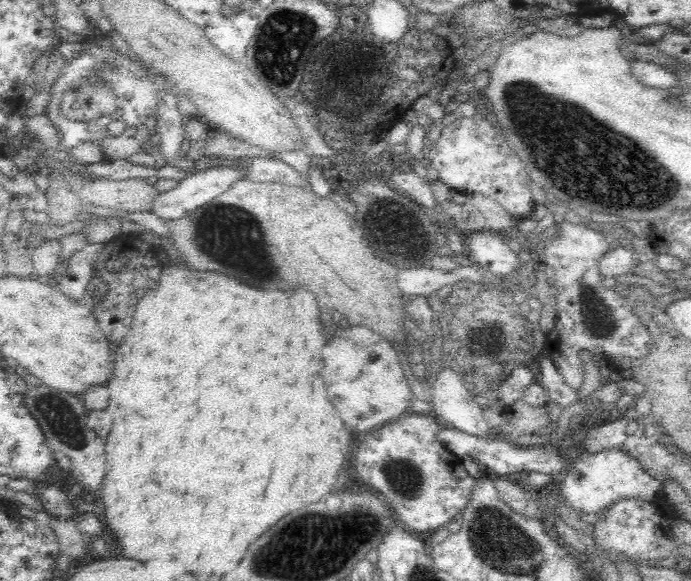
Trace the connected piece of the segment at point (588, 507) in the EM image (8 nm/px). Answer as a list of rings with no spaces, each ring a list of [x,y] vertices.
[[[602,449],[600,452],[584,454],[574,459],[557,485],[566,500],[565,508],[576,516],[579,512],[600,514],[608,505],[622,499],[654,501],[663,492],[660,481],[644,471],[638,459],[622,449]]]

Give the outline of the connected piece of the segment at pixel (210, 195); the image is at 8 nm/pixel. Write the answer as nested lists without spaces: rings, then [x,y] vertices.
[[[212,167],[210,169],[198,171],[188,174],[184,179],[179,181],[175,188],[167,192],[161,192],[154,198],[152,202],[151,216],[157,216],[157,221],[162,224],[169,224],[174,220],[180,220],[184,216],[188,216],[190,212],[194,212],[196,208],[200,208],[203,204],[208,204],[210,200],[220,196],[222,192],[226,192],[236,180],[248,177],[246,171],[242,167]]]

